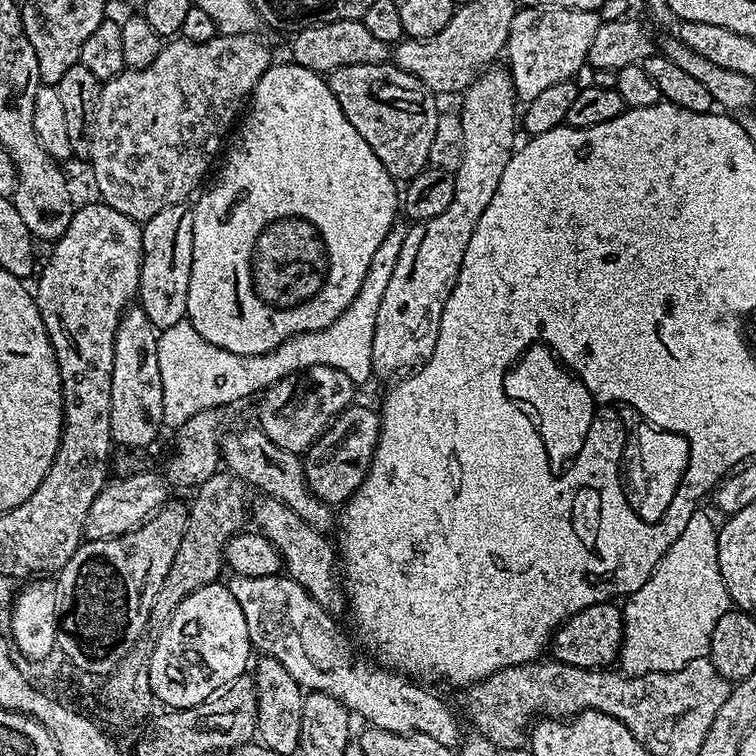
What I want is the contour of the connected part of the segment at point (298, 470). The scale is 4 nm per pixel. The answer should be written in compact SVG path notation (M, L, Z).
M258 426L244 428L233 436L231 433L225 439L222 445L222 464L227 471L234 473L255 491L257 488L257 493L280 500L286 506L290 506L294 514L298 514L298 518L302 518L302 522L306 522L314 530L325 534L331 533L331 528L334 528L333 505L327 504L322 498L318 498L318 494L314 494L306 478L301 454L291 453L290 450L284 450L275 442L270 442L270 438L266 438L266 434Z

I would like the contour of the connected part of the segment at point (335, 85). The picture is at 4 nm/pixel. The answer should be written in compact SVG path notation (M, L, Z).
M392 62L338 66L327 73L326 79L334 98L338 98L338 106L342 106L342 114L346 114L350 126L354 126L354 130L358 130L358 134L366 138L366 146L370 146L370 150L378 154L378 162L386 166L393 180L409 182L429 167L430 145L441 112L435 106L434 93L423 82Z

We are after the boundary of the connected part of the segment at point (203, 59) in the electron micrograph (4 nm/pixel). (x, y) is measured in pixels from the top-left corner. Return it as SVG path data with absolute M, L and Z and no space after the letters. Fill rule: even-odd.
M256 32L230 34L229 36L218 34L214 38L210 38L210 42L190 42L183 38L176 38L161 47L158 58L154 58L154 62L150 62L150 66L129 68L118 73L112 80L103 81L104 89L102 98L98 102L98 118L94 122L94 142L90 157L92 176L96 179L97 190L100 191L99 199L137 222L154 218L154 214L158 214L158 210L166 210L166 206L185 203L189 199L187 196L199 186L200 179L207 174L208 167L211 166L212 159L215 158L216 151L219 150L220 143L224 140L224 133L228 130L227 112L232 116L241 115L240 107L243 104L245 107L251 92L258 86L262 74L266 74L266 70L272 67L273 63L274 57L272 57L271 50L268 49L267 42ZM208 84L213 84L212 112L208 112Z

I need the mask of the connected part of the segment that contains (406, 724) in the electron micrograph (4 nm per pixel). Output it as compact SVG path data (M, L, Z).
M287 574L279 576L267 576L266 578L248 578L246 576L233 575L230 587L234 598L238 598L238 606L242 606L242 614L246 614L246 630L257 653L273 656L300 684L301 688L308 692L325 692L338 698L348 707L349 713L361 716L371 727L390 730L391 732L417 732L418 734L430 734L442 746L450 749L457 747L461 739L460 724L452 713L447 702L424 688L419 688L419 683L387 670L375 663L367 664L358 653L352 649L350 641L344 637L344 632L335 624L333 613L327 612L318 602L314 602L311 594L301 586L297 580Z

